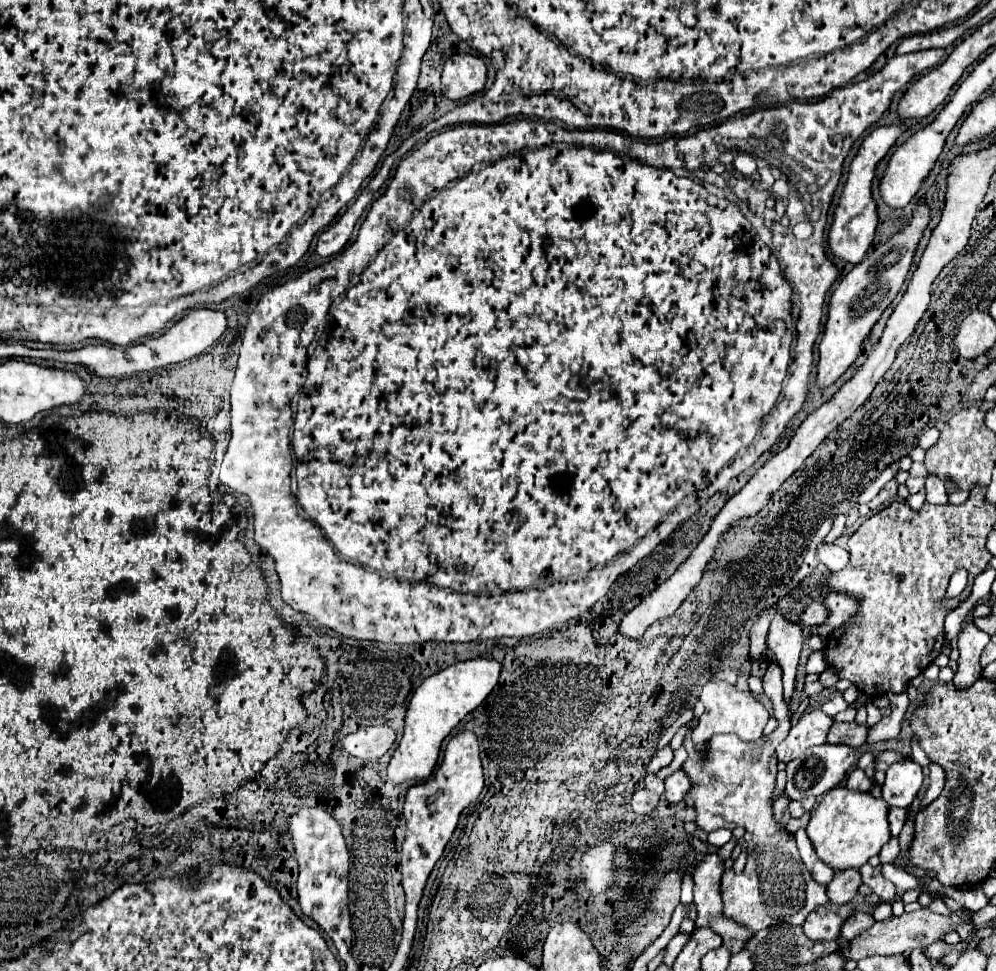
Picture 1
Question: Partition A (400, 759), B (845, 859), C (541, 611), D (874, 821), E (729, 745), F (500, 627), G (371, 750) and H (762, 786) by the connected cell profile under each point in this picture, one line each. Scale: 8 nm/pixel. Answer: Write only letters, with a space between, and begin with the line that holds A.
A
B D
C F
E H
G

